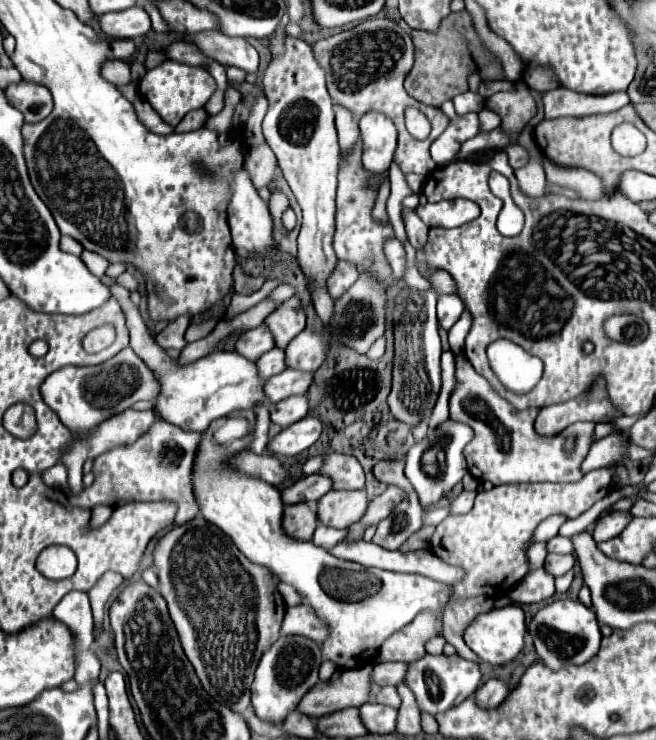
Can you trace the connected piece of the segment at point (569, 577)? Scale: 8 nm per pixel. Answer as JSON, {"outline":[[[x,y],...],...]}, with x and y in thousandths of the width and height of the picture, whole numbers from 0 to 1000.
{"outline":[[[870,769],[860,777],[849,780],[846,782],[846,795],[848,795],[846,801],[855,803],[863,800],[869,795],[873,782],[875,782],[873,769]]]}

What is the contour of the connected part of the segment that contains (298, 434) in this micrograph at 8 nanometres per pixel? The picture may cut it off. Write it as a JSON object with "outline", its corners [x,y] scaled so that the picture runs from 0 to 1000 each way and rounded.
{"outline":[[[463,564],[448,574],[430,580],[427,588],[415,591],[405,607],[415,607],[415,612],[427,612],[427,618],[448,618],[466,609],[473,601],[479,601],[488,585],[491,585],[488,566]]]}

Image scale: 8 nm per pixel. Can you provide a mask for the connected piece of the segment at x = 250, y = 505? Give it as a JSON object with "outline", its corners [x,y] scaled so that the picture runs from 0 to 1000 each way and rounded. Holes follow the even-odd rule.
{"outline":[[[360,555],[346,562],[320,573],[308,585],[308,596],[299,607],[293,655],[305,693],[314,704],[348,720],[381,758],[405,764],[427,785],[451,793],[466,818],[482,823],[482,828],[503,847],[503,861],[491,869],[491,882],[497,891],[509,893],[521,904],[552,901],[564,893],[555,880],[567,880],[573,888],[579,872],[598,855],[619,847],[637,828],[671,828],[671,820],[689,804],[689,791],[677,791],[646,777],[561,769],[546,761],[506,753],[476,731],[460,734],[433,723],[427,712],[427,699],[433,691],[427,664],[348,628],[357,615],[375,609],[384,597],[375,564],[387,569],[387,555]],[[372,591],[377,591],[377,597],[363,599],[363,604],[355,601]]]}

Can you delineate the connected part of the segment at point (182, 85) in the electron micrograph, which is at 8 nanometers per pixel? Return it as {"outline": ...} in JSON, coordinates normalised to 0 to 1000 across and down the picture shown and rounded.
{"outline":[[[250,82],[229,93],[213,109],[213,128],[235,145],[235,150],[262,172],[268,172],[277,158],[293,147],[308,147],[323,126],[329,123],[326,104],[308,91],[290,91],[268,82]]]}

